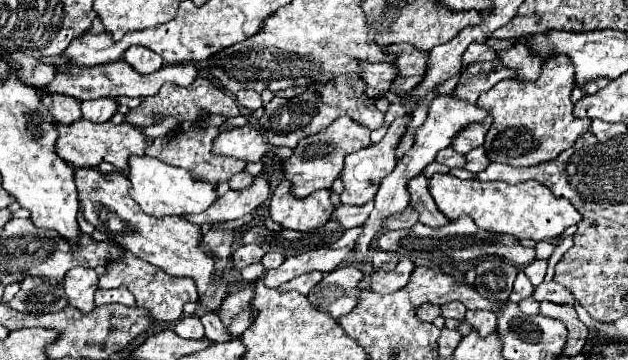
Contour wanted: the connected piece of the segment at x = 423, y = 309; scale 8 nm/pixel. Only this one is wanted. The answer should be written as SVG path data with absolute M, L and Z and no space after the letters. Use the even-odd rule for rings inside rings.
M421 304L421 306L415 310L415 314L417 314L417 318L419 318L421 322L433 322L441 312L439 312L439 306L435 306L435 304Z

